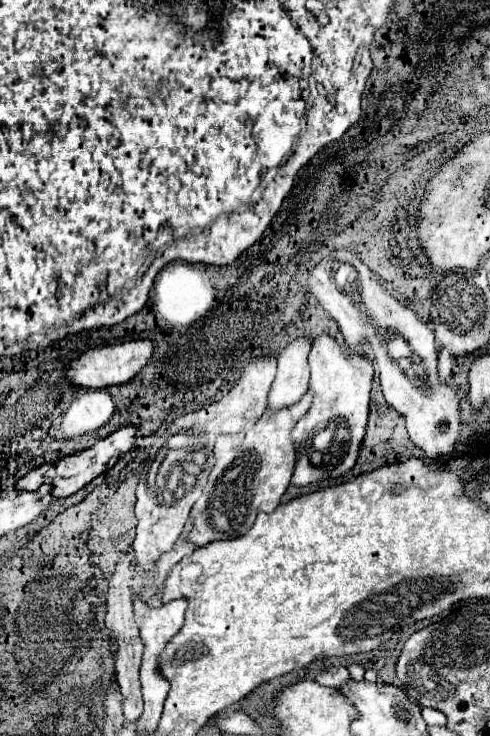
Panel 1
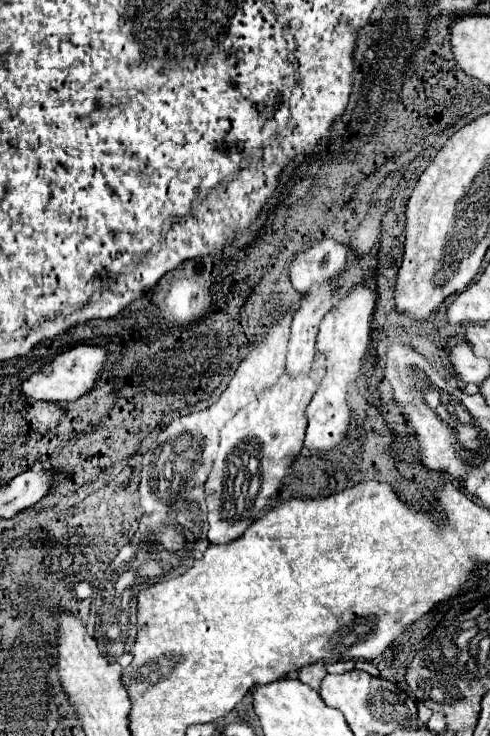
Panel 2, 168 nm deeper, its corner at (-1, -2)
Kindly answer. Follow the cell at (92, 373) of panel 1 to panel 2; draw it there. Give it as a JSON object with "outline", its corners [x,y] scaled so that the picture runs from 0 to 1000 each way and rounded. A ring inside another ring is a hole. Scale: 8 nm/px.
{"outline":[[[161,467],[129,481],[120,481],[108,492],[92,495],[84,503],[67,505],[39,527],[39,533],[67,543],[96,543],[96,546],[141,546],[157,543],[173,533],[182,533],[194,524],[194,516],[202,511],[202,503],[210,500],[210,492],[218,486],[218,476],[198,470],[173,470]]]}

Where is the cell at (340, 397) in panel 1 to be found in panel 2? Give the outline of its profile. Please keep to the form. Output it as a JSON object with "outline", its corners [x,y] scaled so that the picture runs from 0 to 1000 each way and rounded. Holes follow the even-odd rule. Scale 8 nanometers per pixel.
{"outline":[[[741,378],[729,383],[696,408],[684,413],[671,427],[655,435],[651,459],[647,459],[647,478],[663,481],[663,514],[655,516],[635,549],[627,552],[627,592],[622,592],[622,609],[635,611],[676,611],[684,609],[708,590],[712,571],[716,571],[716,554],[708,549],[708,524],[729,516],[737,503],[737,486],[749,478],[749,470],[757,465],[757,429],[765,424],[769,410],[769,391],[765,378]]]}

